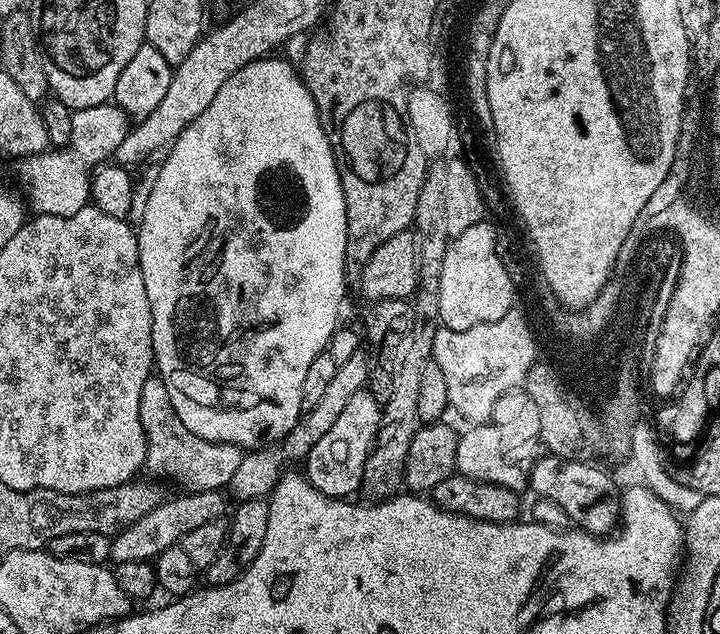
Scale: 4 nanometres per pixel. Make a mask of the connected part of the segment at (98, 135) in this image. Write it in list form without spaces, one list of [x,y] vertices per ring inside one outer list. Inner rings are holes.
[[[114,102],[75,109],[72,121],[74,130],[70,130],[70,142],[65,148],[40,152],[19,161],[27,207],[41,216],[69,216],[89,207],[93,171],[113,159],[130,129],[130,117]]]

